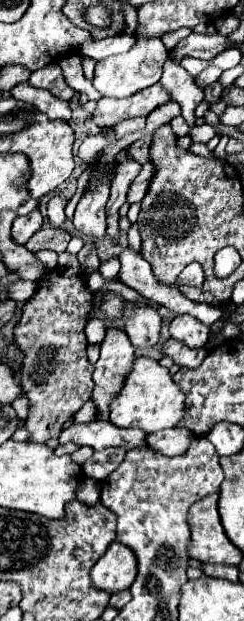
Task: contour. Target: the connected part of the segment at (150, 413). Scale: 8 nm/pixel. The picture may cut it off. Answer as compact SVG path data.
M136 356L132 370L128 372L120 392L110 402L110 422L120 428L140 428L144 432L158 432L172 428L180 422L184 412L184 392L174 384L168 368L162 368L156 360Z

